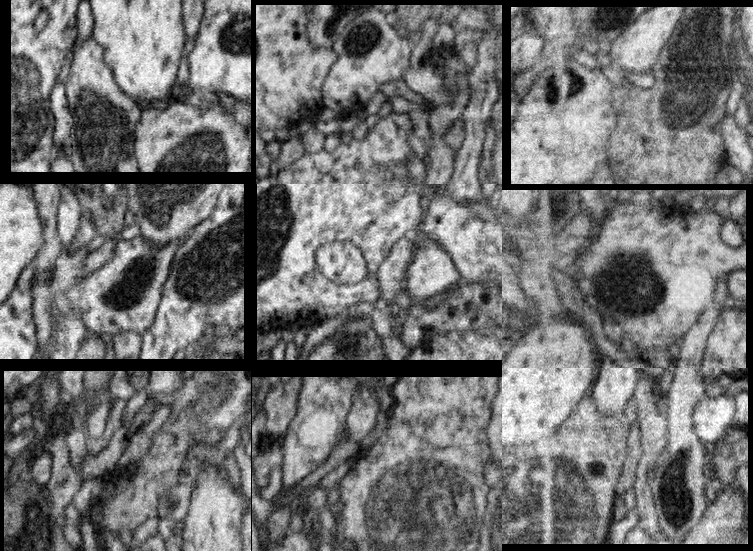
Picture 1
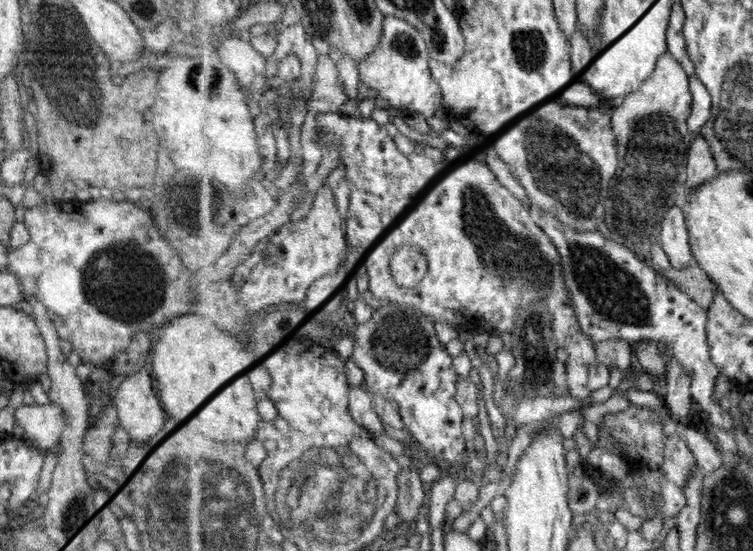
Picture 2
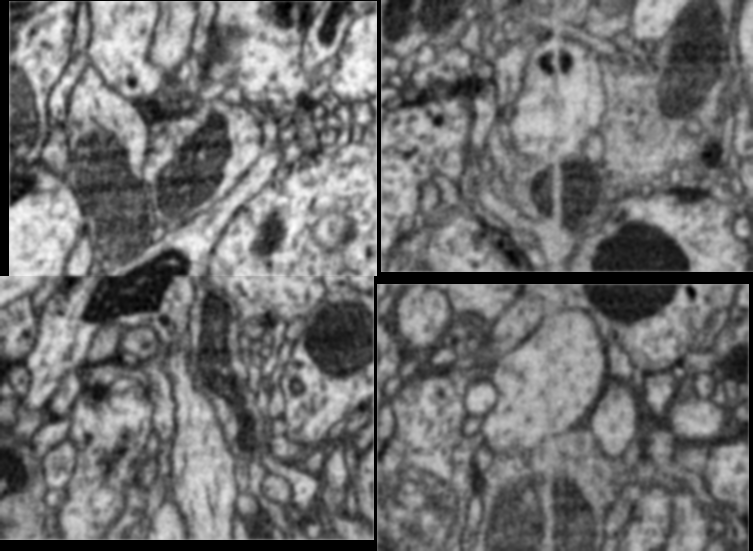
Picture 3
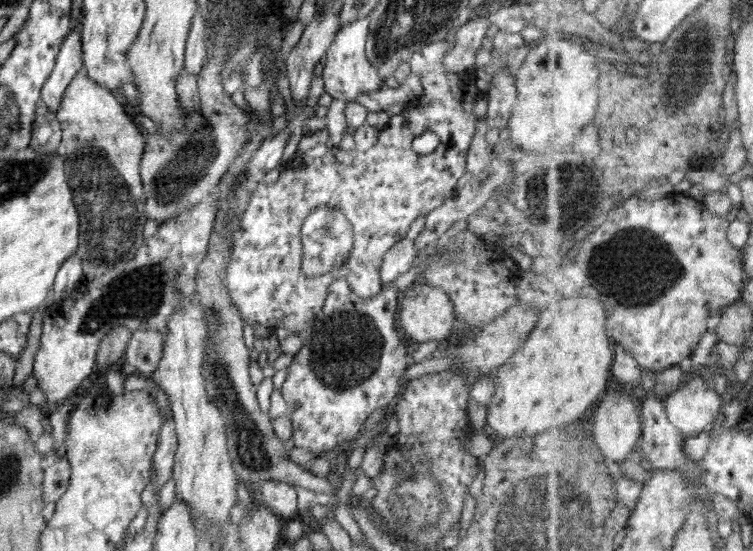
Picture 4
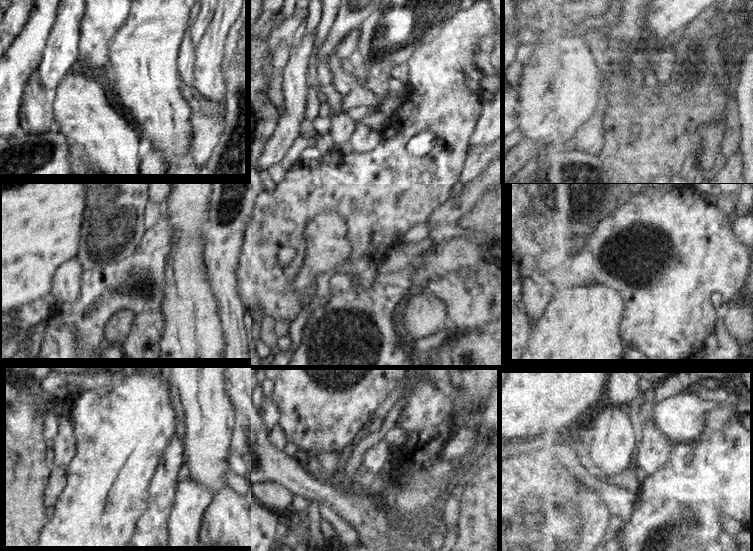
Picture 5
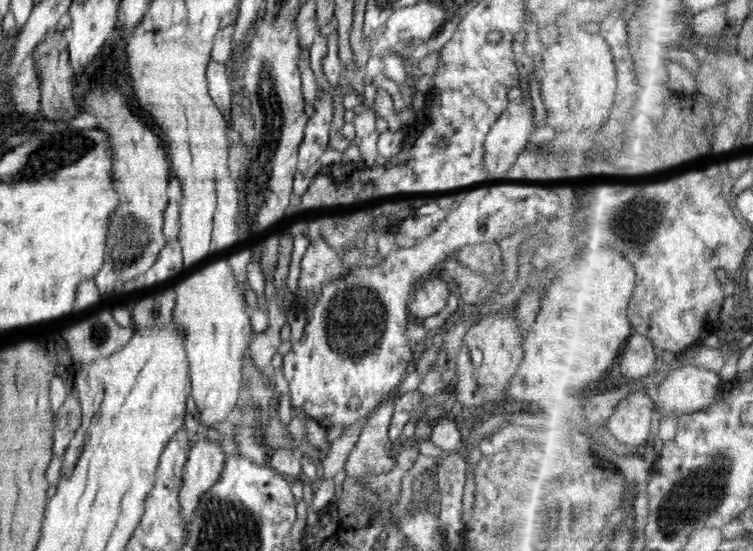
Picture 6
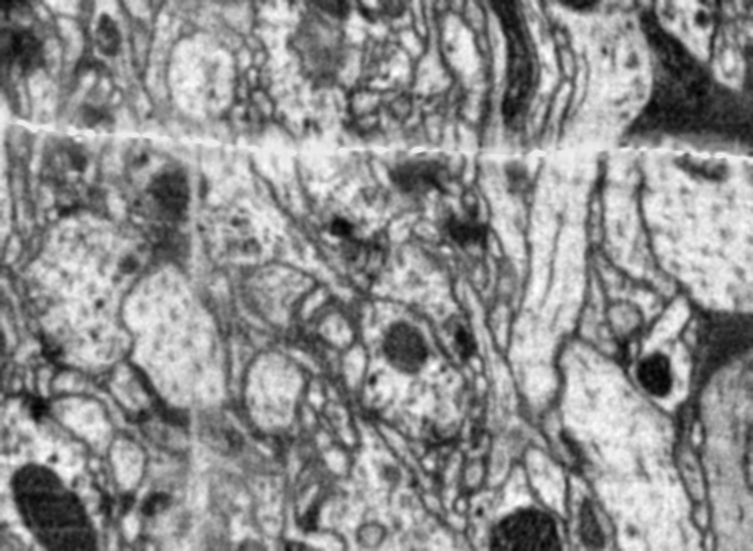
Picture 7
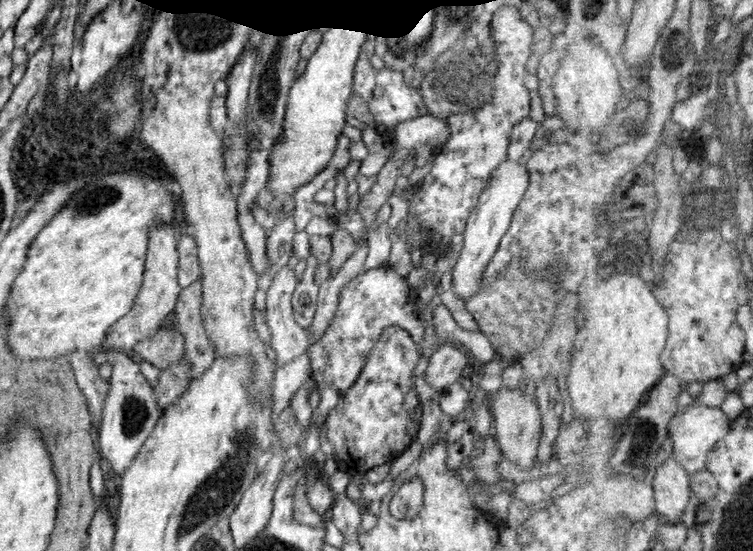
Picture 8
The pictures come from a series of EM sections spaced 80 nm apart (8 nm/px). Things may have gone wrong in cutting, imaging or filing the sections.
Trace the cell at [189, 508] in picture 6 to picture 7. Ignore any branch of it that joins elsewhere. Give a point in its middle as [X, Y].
[545, 478]

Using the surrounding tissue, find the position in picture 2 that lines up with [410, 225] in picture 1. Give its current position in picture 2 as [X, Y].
[356, 242]

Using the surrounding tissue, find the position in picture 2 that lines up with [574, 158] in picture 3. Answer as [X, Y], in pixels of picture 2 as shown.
[187, 168]

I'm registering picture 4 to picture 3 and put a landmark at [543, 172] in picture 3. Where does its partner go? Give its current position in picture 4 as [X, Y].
[539, 176]

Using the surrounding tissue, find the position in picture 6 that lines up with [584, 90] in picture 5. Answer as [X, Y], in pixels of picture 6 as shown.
[603, 90]

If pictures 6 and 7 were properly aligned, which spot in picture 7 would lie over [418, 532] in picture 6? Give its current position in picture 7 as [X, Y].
[337, 550]

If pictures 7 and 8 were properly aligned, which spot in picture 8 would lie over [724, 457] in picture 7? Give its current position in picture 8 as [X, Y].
[70, 503]

